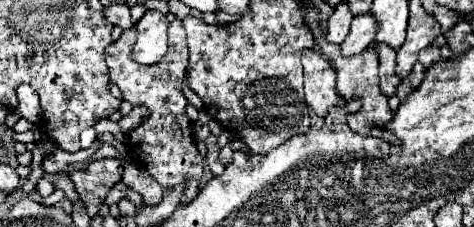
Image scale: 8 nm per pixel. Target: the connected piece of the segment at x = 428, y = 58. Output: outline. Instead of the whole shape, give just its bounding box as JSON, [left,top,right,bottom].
[419,47,441,67]

